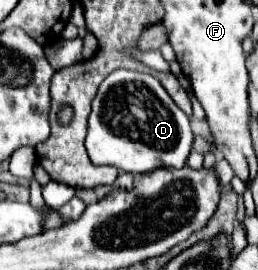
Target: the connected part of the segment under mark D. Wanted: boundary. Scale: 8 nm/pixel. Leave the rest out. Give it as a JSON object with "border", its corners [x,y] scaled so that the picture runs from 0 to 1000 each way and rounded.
{"border":[[[453,256],[391,315],[360,367],[329,552],[368,611],[430,611],[516,648],[616,619],[709,619],[748,537],[733,433],[671,381],[632,315],[539,263]]]}

